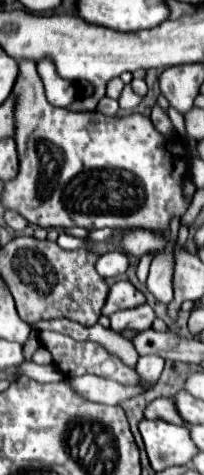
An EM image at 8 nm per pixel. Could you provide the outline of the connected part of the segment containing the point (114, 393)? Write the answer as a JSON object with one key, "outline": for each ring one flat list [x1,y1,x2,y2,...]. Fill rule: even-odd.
{"outline":[[81,376,81,378,73,378,69,380,69,384,73,384,85,398,93,400,93,402,103,402,103,404,119,404,121,400,127,400,131,396,137,396,143,392,143,388,135,388,135,386,121,386,119,382,101,378,101,376]]}

